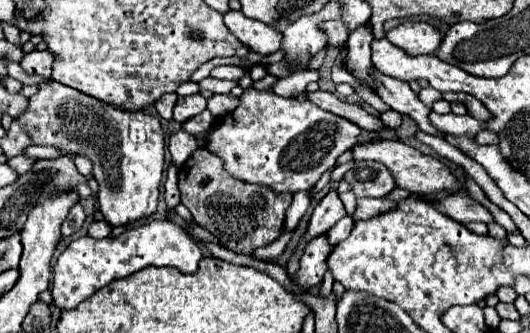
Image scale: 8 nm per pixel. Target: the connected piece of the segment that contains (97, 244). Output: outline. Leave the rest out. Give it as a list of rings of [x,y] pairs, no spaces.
[[[152,220],[150,224],[142,224],[126,230],[118,238],[102,238],[94,240],[90,236],[82,236],[74,240],[56,260],[54,264],[54,282],[52,296],[54,306],[58,310],[72,310],[80,302],[88,300],[94,292],[110,284],[112,280],[126,278],[148,266],[172,266],[180,272],[196,272],[198,262],[202,260],[202,252],[196,240],[192,240],[180,226],[170,220]]]

